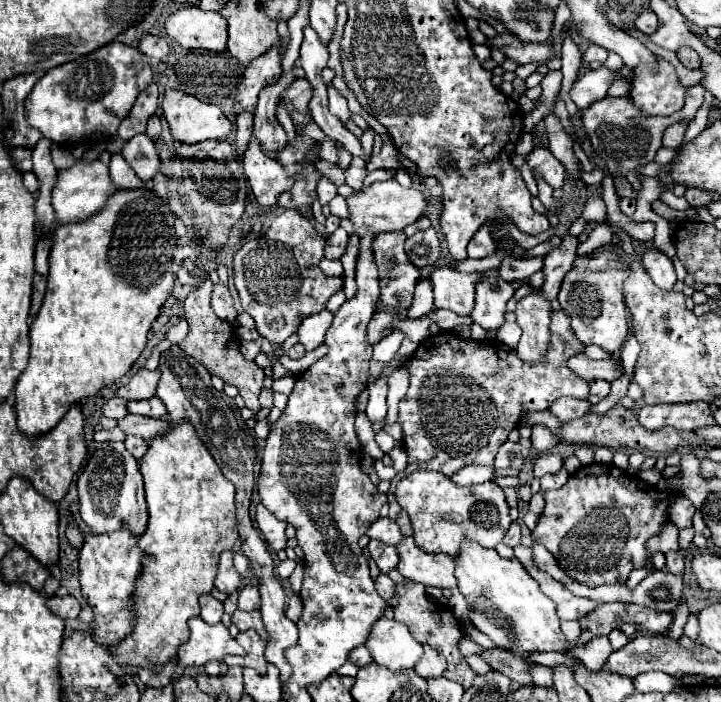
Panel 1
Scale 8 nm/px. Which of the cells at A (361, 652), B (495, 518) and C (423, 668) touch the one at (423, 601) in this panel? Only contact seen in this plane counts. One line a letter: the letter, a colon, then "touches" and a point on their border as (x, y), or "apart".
A: apart
B: apart
C: touches (439, 653)

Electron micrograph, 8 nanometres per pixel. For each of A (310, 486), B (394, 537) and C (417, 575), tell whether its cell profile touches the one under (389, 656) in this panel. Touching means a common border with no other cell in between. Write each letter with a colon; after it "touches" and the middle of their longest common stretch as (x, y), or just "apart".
A: touches (372, 627)
B: apart
C: apart

